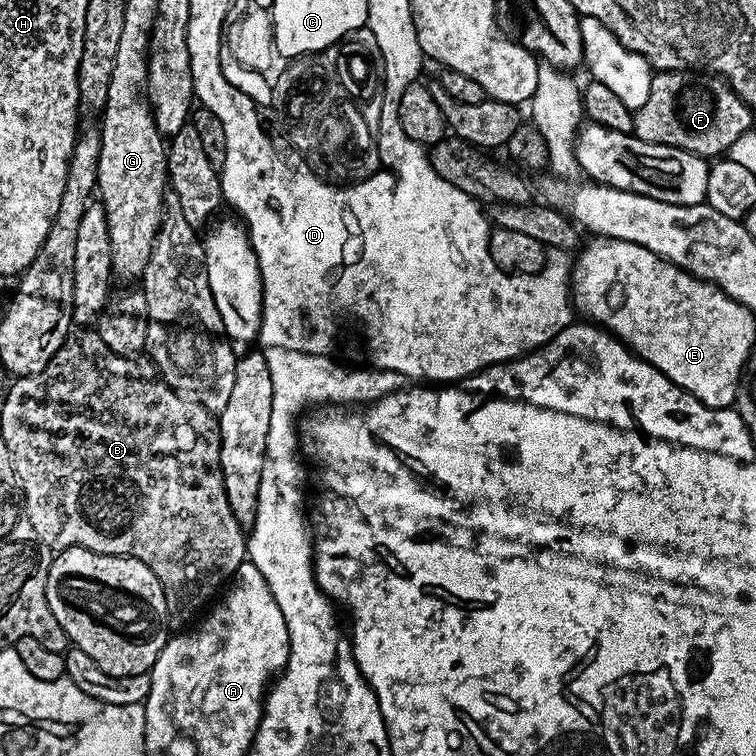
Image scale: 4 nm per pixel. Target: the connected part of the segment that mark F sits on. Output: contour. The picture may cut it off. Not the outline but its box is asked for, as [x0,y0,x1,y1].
[632,71,754,158]

